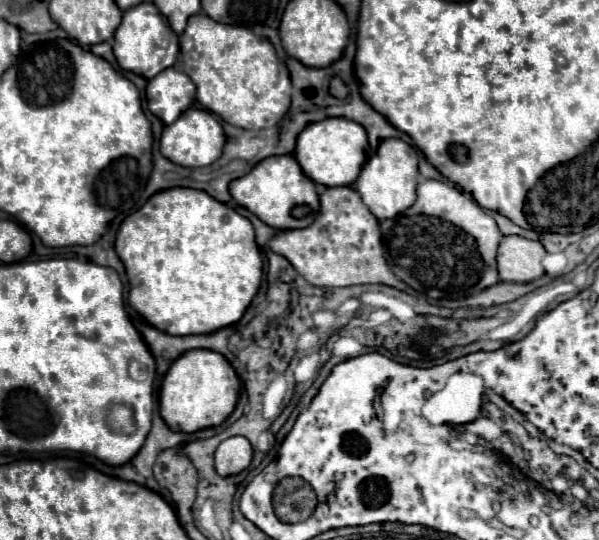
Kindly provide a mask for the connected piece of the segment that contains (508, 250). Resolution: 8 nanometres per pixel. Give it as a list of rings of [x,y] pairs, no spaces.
[[[505,236],[497,250],[497,272],[503,282],[533,282],[545,274],[541,260],[545,258],[541,242],[521,236]]]

